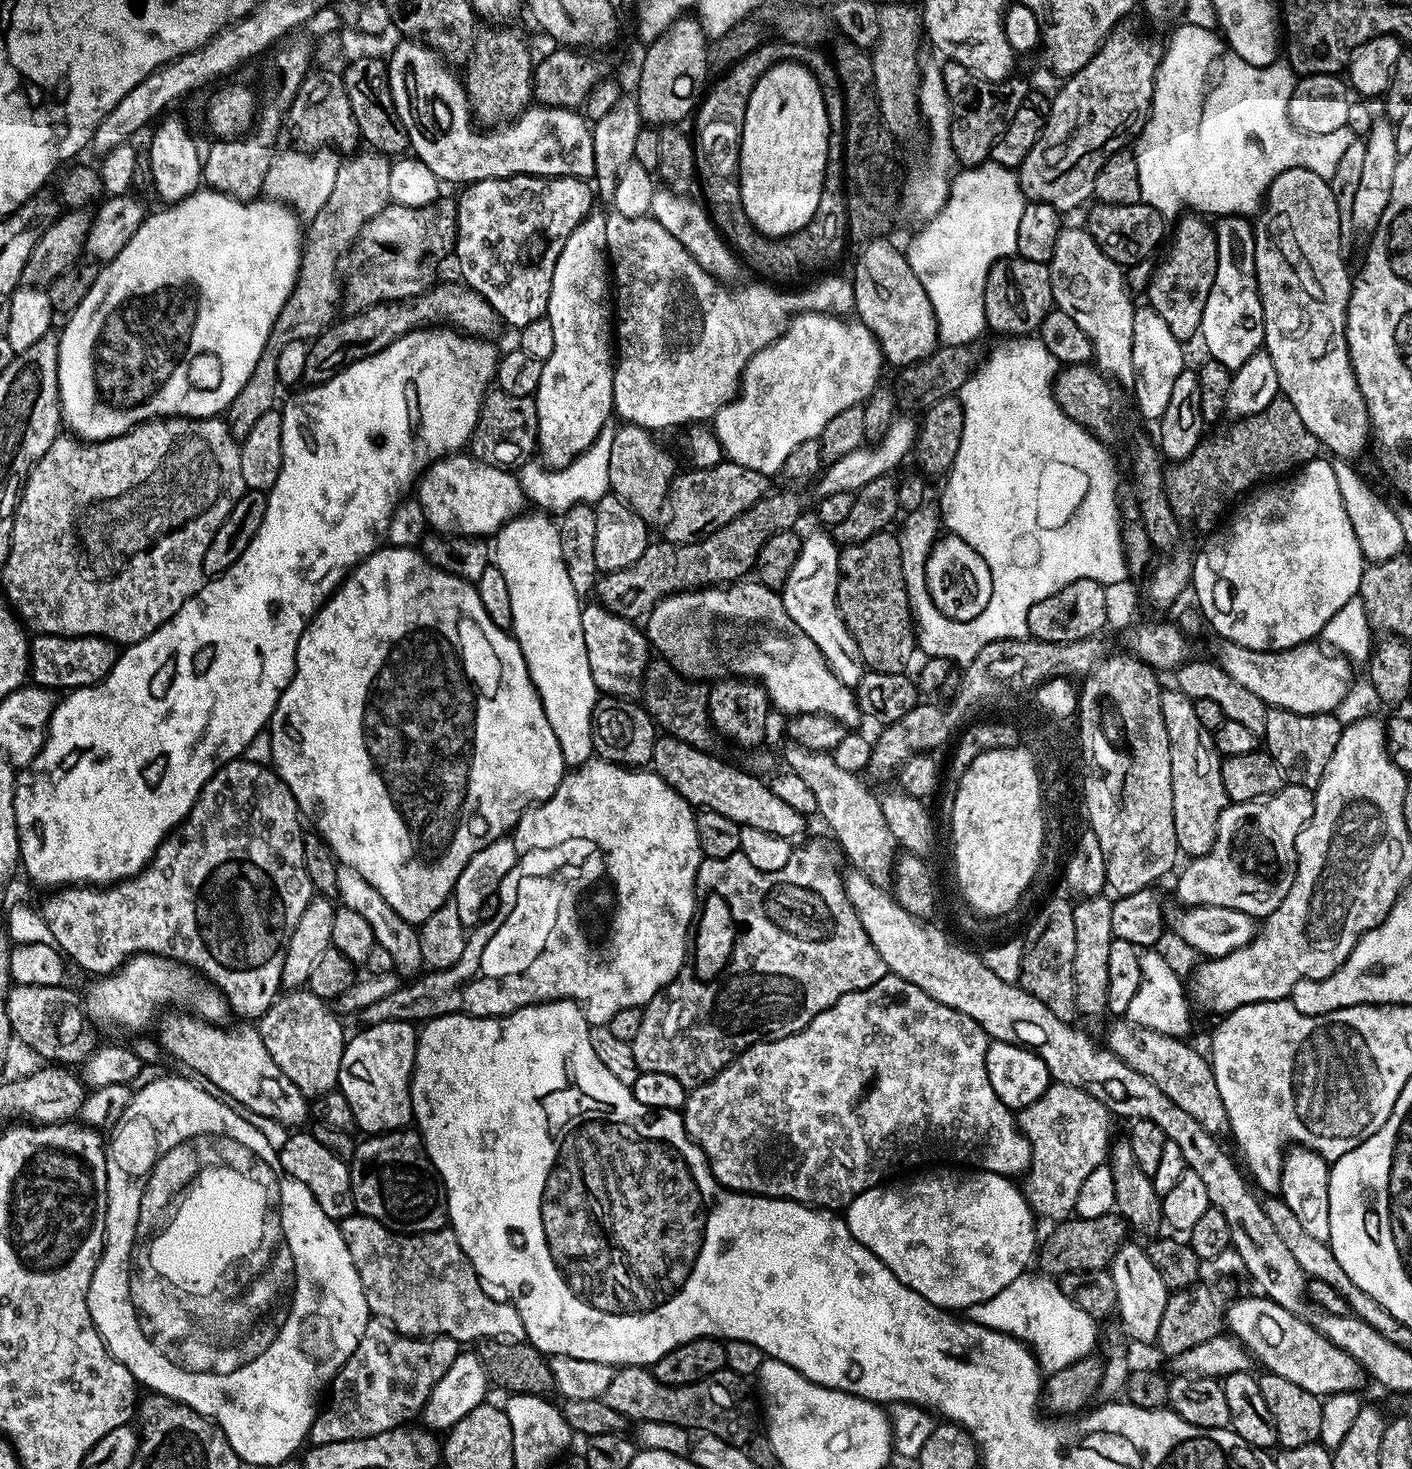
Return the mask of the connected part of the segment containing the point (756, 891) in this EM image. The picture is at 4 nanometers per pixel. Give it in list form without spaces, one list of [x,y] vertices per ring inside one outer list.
[[[808,844],[805,848],[797,847],[790,862],[786,862],[782,870],[773,872],[763,872],[750,866],[750,862],[746,862],[740,851],[730,854],[730,858],[701,859],[700,869],[696,875],[696,914],[694,931],[690,936],[690,951],[676,979],[649,1004],[644,1005],[644,1017],[642,1026],[638,1029],[638,1038],[634,1038],[631,1042],[634,1062],[638,1062],[641,1072],[670,1074],[670,1078],[678,1078],[683,1082],[685,1089],[691,1090],[718,1075],[728,1063],[750,1046],[762,1040],[777,1040],[800,1032],[815,1016],[822,1014],[822,1010],[834,1006],[838,998],[874,986],[887,975],[889,970],[886,962],[882,962],[882,954],[874,950],[850,898],[844,893],[843,879],[839,875],[836,877],[836,872],[832,869],[832,860],[822,845]]]

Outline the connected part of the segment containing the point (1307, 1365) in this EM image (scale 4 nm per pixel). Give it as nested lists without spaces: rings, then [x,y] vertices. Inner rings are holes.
[[[1263,1294],[1248,1296],[1245,1300],[1236,1300],[1227,1305],[1226,1328],[1238,1341],[1239,1347],[1249,1357],[1261,1360],[1267,1371],[1278,1374],[1294,1386],[1302,1386],[1302,1390],[1310,1390],[1310,1394],[1327,1398],[1339,1392],[1356,1392],[1366,1381],[1366,1373],[1350,1354],[1338,1350],[1334,1342],[1330,1342],[1322,1334],[1300,1317],[1290,1314],[1282,1306],[1278,1306]]]

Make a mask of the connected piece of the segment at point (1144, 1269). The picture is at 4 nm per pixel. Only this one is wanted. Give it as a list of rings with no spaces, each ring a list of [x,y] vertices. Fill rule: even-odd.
[[[1121,1243],[1110,1265],[1114,1287],[1117,1290],[1115,1311],[1120,1314],[1120,1324],[1125,1332],[1123,1335],[1129,1341],[1137,1340],[1140,1344],[1152,1346],[1158,1338],[1158,1326],[1162,1323],[1162,1314],[1166,1311],[1170,1290],[1166,1282],[1162,1282],[1154,1262],[1150,1262],[1147,1251],[1130,1243]]]

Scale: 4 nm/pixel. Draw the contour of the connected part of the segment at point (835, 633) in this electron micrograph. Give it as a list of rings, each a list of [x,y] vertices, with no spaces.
[[[817,529],[803,537],[799,556],[780,589],[781,600],[794,624],[814,642],[836,677],[854,690],[866,670],[857,643],[854,642],[837,606],[841,551],[829,531]]]

